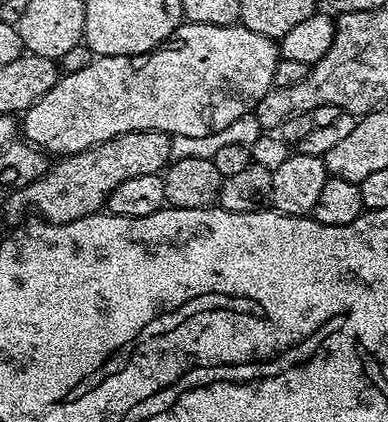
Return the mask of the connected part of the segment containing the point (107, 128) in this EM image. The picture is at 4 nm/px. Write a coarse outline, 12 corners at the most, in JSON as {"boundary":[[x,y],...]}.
{"boundary":[[181,23],[96,57],[22,115],[67,155],[139,129],[214,135],[274,88],[273,38]]}

